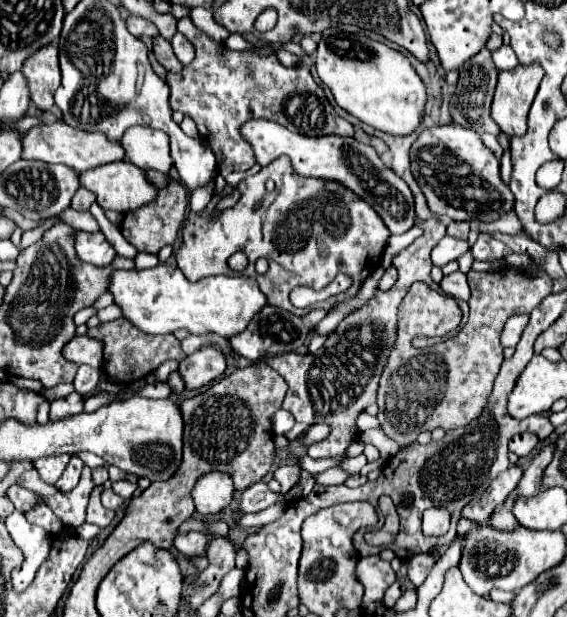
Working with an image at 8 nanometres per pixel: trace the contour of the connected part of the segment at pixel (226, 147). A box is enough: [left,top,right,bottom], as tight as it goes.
[167,16,353,178]

